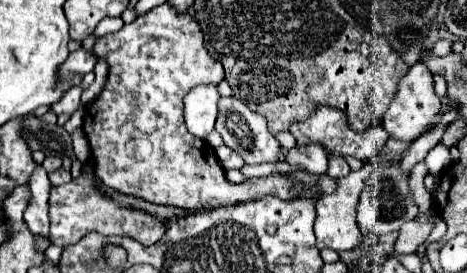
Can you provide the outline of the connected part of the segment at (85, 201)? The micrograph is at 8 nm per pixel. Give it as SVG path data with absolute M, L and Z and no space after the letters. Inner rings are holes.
M91 160L83 162L81 176L77 180L71 180L59 188L51 188L49 218L51 218L51 242L61 248L73 242L79 242L89 232L99 232L105 236L111 236L111 234L129 236L143 246L151 246L159 242L165 234L165 220L161 218L157 220L157 216L149 216L143 210L123 206L113 198L105 196L97 184L97 176Z

